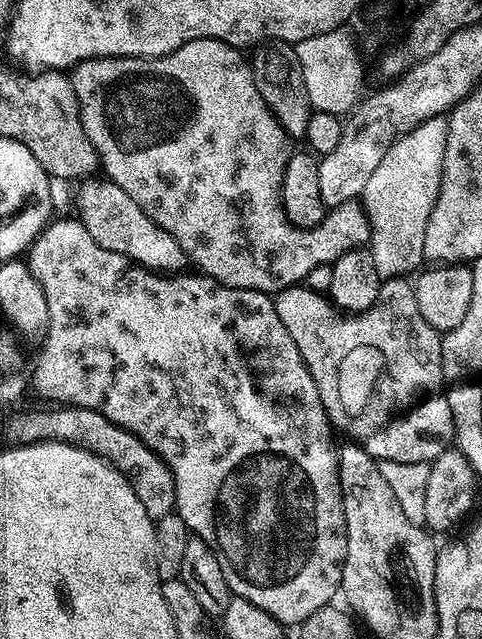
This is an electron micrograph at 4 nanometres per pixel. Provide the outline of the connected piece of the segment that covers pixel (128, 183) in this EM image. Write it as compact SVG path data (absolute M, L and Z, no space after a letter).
M199 38L184 42L182 48L170 52L161 58L91 58L85 62L79 62L71 71L70 77L74 84L74 92L78 96L80 115L86 136L90 144L94 144L96 155L100 157L100 164L107 181L118 184L154 224L158 224L184 249L184 257L193 267L198 268L199 273L213 278L215 282L221 282L230 288L242 288L243 290L260 290L262 293L272 296L284 290L287 286L295 286L303 283L313 268L319 266L331 266L346 252L358 250L369 245L372 237L372 221L368 218L368 212L364 208L358 209L357 214L344 214L346 212L328 212L324 219L313 230L299 230L294 224L288 222L286 212L282 208L280 189L282 188L282 176L286 172L289 154L293 153L294 142L286 131L278 124L276 117L270 112L266 100L262 100L262 92L254 84L252 67L247 57L243 58L237 47L226 44L222 40L213 38Z

